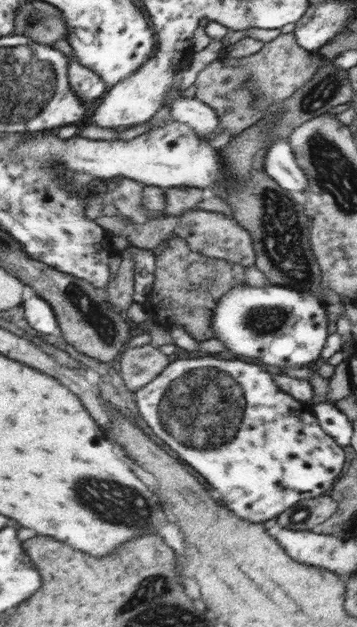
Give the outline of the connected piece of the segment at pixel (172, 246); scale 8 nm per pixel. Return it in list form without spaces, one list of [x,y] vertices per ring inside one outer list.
[[[172,236],[168,239],[168,248],[158,255],[157,268],[152,315],[156,315],[158,321],[172,321],[174,326],[188,329],[200,341],[218,339],[213,318],[216,307],[220,307],[221,300],[237,286],[246,285],[240,264],[210,258],[193,249],[187,239]]]

